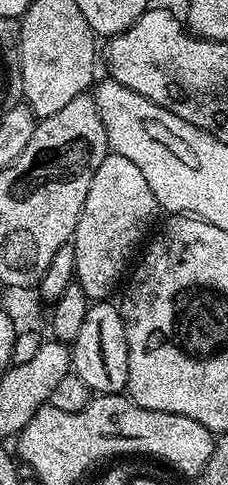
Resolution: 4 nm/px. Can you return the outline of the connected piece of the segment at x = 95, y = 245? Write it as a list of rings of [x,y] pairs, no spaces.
[[[117,152],[102,158],[102,166],[94,170],[90,190],[86,190],[86,202],[82,206],[74,237],[78,282],[89,301],[107,301],[116,283],[125,279],[138,249],[149,235],[148,227],[156,212],[158,205],[154,190],[150,190],[142,170],[138,170],[130,158],[122,158],[122,154]]]

